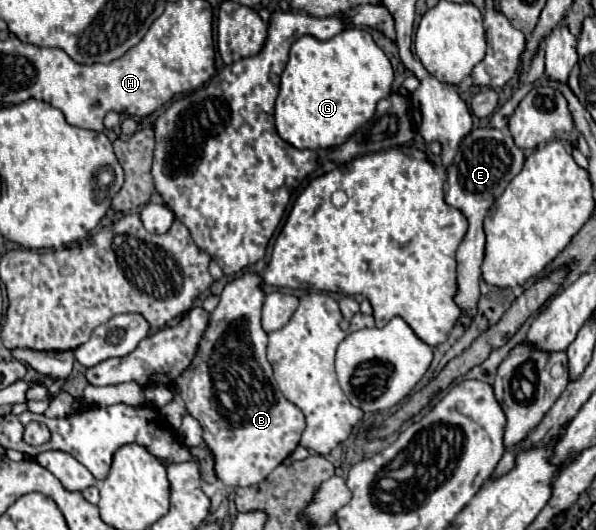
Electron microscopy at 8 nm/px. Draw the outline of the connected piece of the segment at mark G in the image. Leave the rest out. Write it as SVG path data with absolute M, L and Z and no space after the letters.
M348 27L328 41L300 37L284 67L276 99L276 131L296 149L334 149L344 145L370 117L376 103L390 97L394 71L370 33Z

